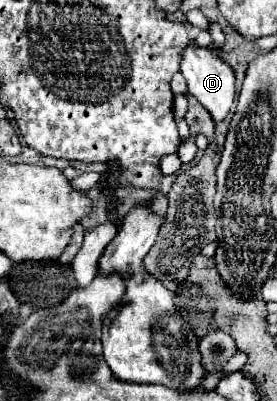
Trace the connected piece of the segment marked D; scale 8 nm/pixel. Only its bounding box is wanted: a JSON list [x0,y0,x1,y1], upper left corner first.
[181,43,235,123]

